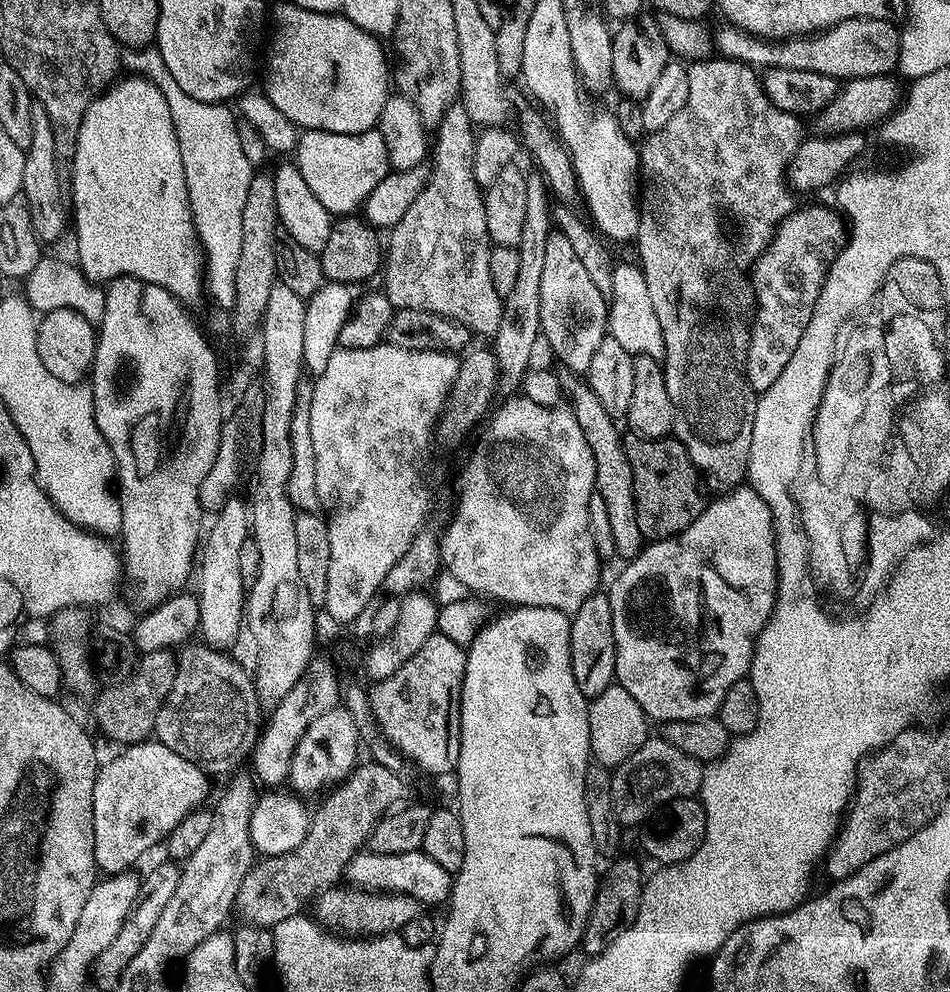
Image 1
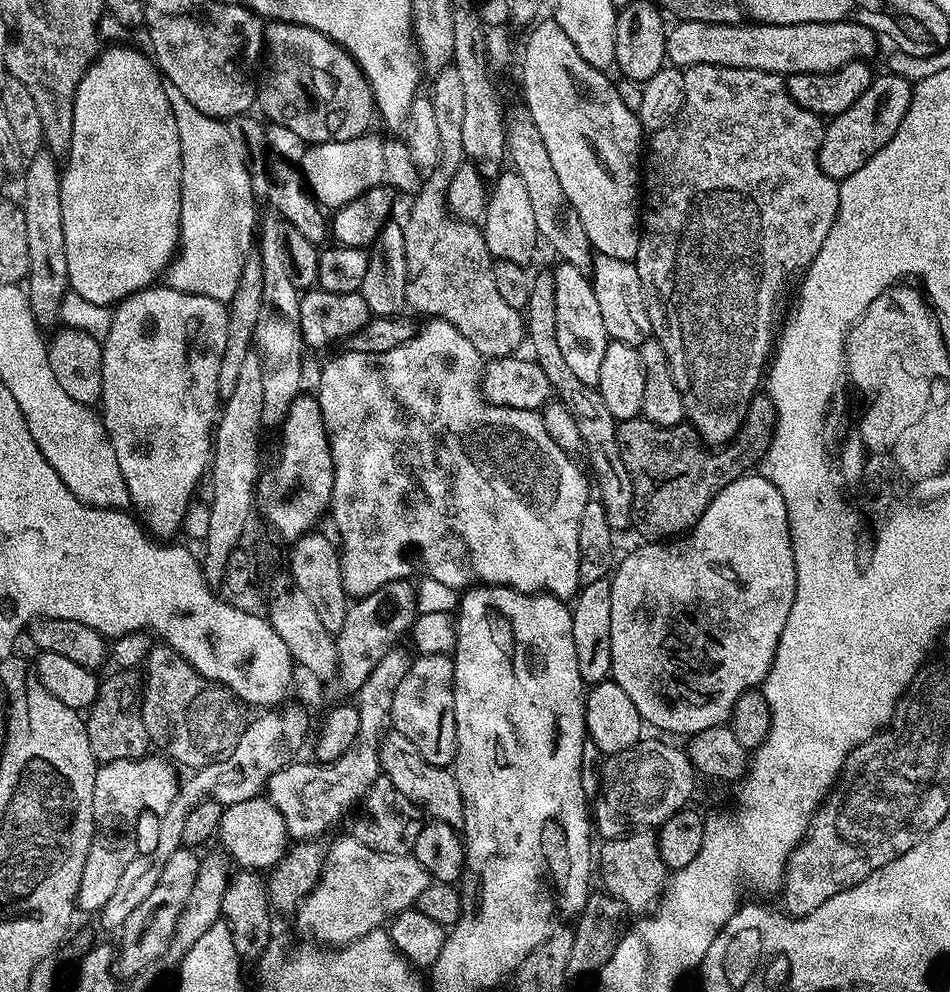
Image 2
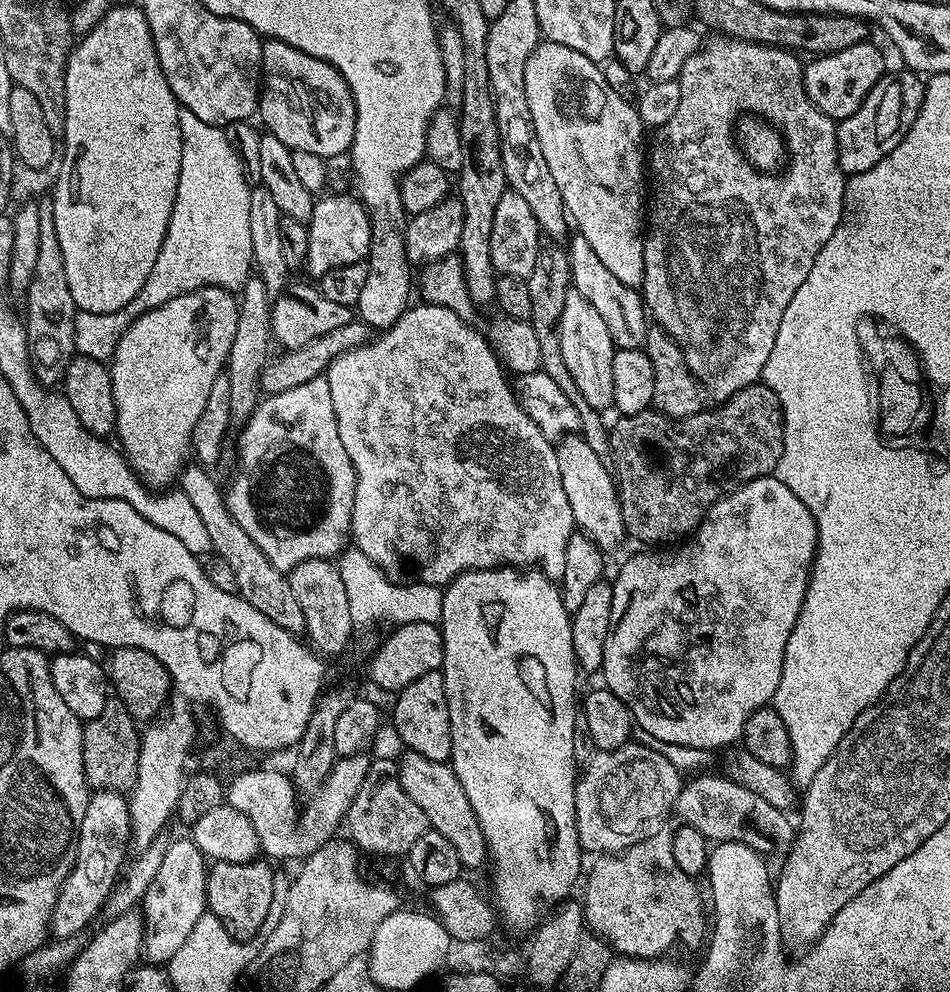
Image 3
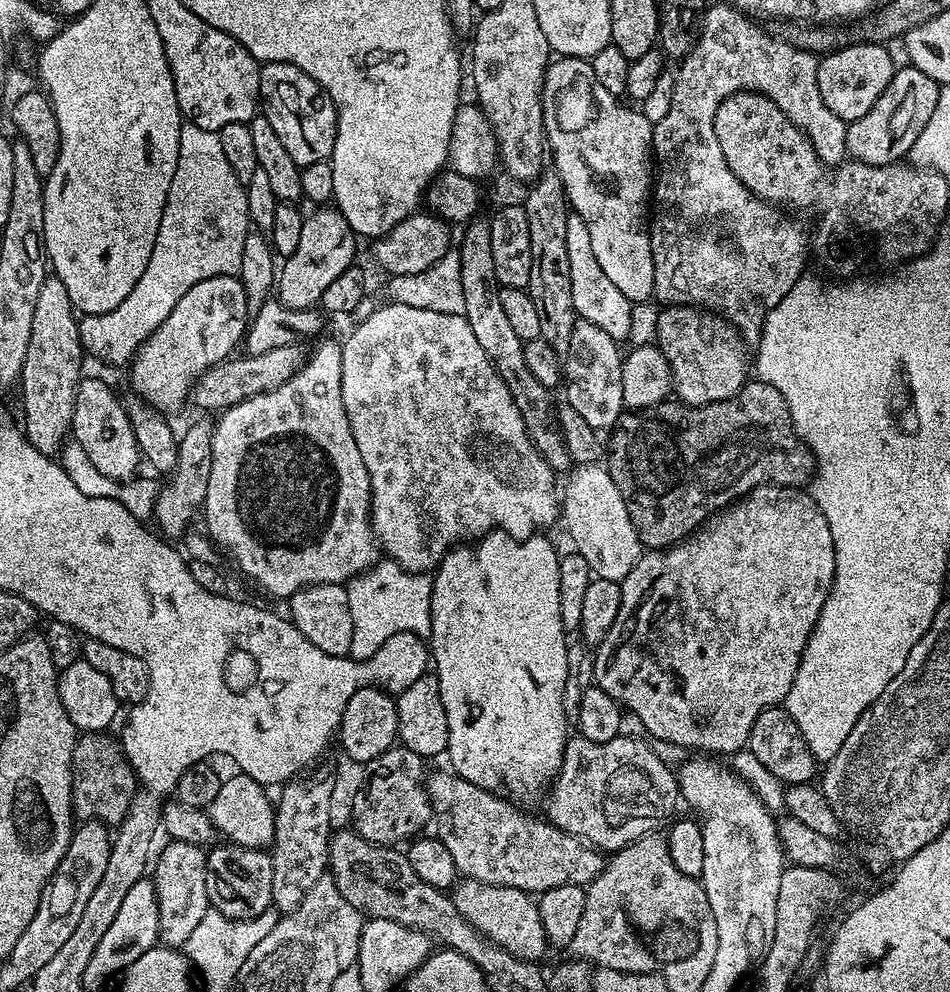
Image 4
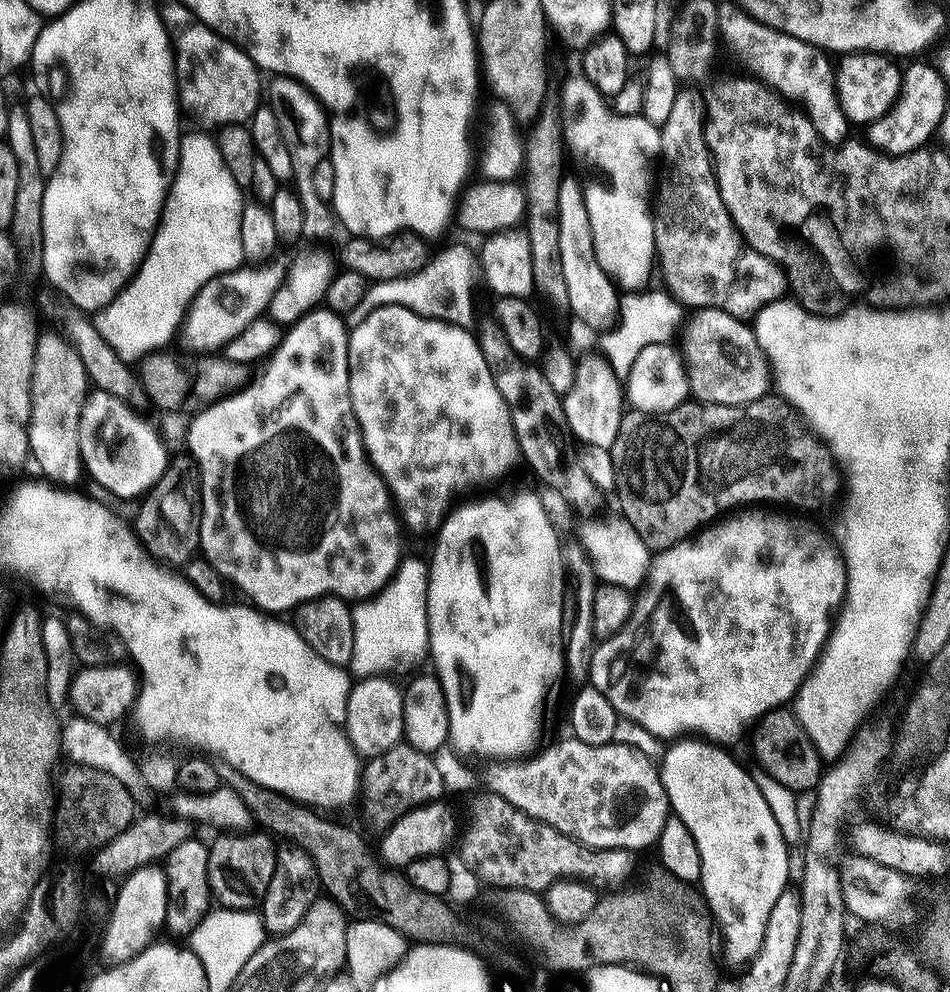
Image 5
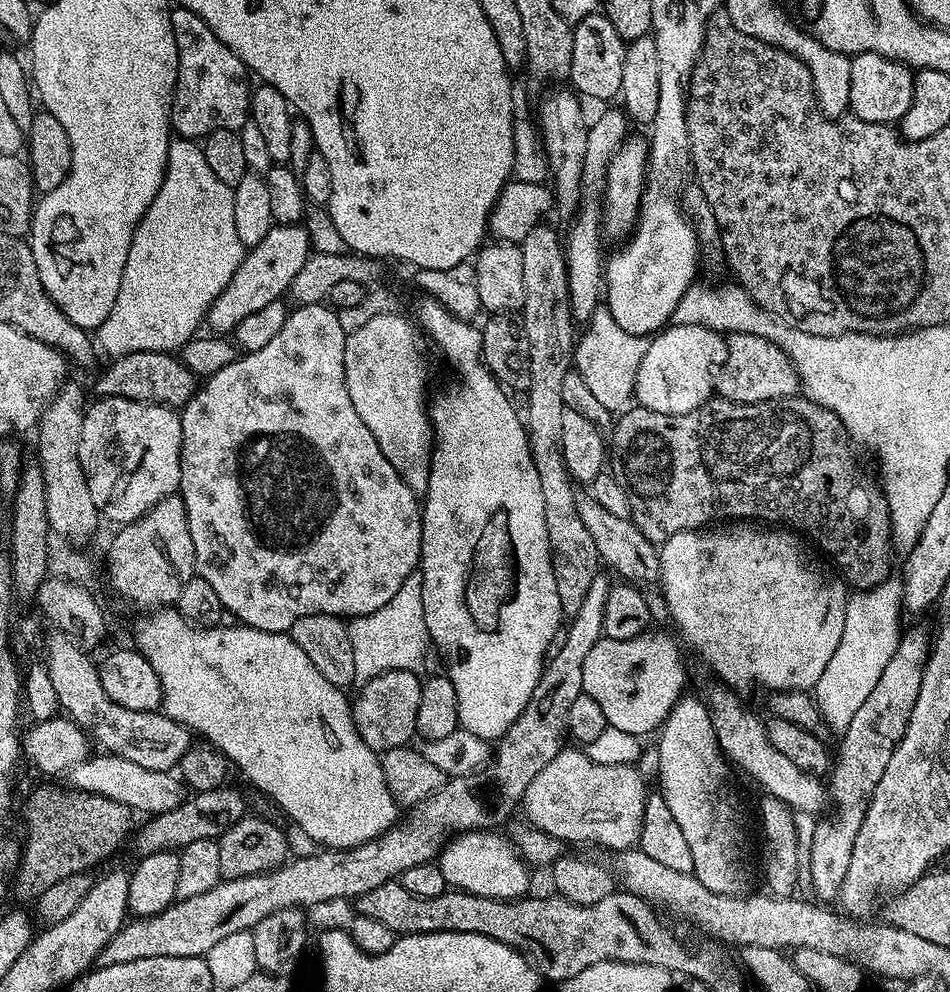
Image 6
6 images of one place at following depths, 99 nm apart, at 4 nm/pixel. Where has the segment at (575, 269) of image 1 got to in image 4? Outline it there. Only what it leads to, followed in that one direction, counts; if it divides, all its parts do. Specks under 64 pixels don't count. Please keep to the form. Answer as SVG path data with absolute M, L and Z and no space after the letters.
M577 319L570 334L570 350L562 364L562 380L568 383L567 407L573 408L583 421L597 430L611 430L625 411L622 398L622 359L621 345L610 334L598 330L590 322Z

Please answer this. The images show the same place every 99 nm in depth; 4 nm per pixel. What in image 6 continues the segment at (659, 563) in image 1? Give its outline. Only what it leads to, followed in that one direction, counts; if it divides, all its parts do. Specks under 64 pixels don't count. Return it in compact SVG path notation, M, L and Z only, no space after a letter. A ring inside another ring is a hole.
M730 522L726 528L709 527L704 531L683 532L674 534L666 543L659 545L660 579L659 587L664 587L664 604L680 631L680 636L716 671L715 679L733 690L748 688L757 684L760 688L768 688L774 692L808 692L815 689L818 678L822 678L822 670L830 666L830 658L834 658L834 650L838 650L838 642L842 642L842 630L846 626L846 610L850 599L850 588L839 575L827 572L810 553L804 549L805 541L795 531L785 530L780 526L757 526L752 522ZM654 632L629 640L602 638L583 663L583 695L598 702L608 726L639 738L646 737L647 732L655 733L686 692L679 646L670 637Z

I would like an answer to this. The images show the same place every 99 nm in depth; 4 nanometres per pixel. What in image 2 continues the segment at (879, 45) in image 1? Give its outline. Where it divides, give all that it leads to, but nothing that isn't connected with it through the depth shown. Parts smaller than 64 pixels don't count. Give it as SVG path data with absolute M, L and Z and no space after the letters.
M679 21L665 35L665 57L673 67L694 65L730 66L762 70L776 75L830 73L854 60L873 59L877 33L852 21L838 23L738 24Z

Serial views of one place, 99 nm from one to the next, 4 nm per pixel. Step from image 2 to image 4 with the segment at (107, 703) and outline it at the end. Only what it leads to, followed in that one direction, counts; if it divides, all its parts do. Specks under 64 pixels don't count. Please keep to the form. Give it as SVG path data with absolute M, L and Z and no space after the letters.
M107 731L81 735L72 755L72 814L80 822L118 826L137 799L138 781L119 739Z

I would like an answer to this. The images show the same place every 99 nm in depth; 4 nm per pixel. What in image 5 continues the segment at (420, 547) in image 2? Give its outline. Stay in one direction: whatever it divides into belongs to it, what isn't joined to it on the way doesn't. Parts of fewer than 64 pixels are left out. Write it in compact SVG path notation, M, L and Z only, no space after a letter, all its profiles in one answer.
M382 306L378 310L374 310L374 314L362 318L362 322L358 322L358 326L349 331L348 369L350 370L350 402L354 406L354 418L360 427L364 449L368 459L376 467L376 472L384 479L388 495L394 501L395 511L407 531L409 528L412 532L435 533L443 524L445 515L453 503L452 492L458 491L467 480L492 480L495 476L502 475L504 468L508 468L512 464L512 460L508 456L514 456L514 458L520 456L510 410L506 406L502 394L498 394L498 386L494 386L490 366L486 366L486 358L482 358L480 344L469 329L459 328L450 322L419 316L414 314L414 310L406 310L402 306Z

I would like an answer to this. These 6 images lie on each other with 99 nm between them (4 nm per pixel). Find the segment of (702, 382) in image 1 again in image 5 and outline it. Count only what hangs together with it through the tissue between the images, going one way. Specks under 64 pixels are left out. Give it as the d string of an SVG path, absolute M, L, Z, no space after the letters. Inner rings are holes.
M736 2L719 5L718 26L723 47L725 44L755 79L763 80L785 100L799 105L825 145L844 143L850 134L850 122L836 97L833 61L828 61L831 59L821 49L755 20ZM681 90L674 98L674 106L670 110L670 118L666 118L666 122L659 125L660 129L660 154L659 159L664 160L664 173L659 173L658 183L654 188L654 230L656 231L656 252L658 255L658 272L660 268L660 276L664 279L663 287L668 295L675 300L679 300L681 305L689 306L707 306L709 308L721 308L726 314L748 318L753 315L762 305L769 304L775 300L781 299L789 291L790 285L788 277L784 275L783 268L779 264L774 263L770 258L766 258L762 254L755 252L749 244L740 237L739 230L734 226L734 222L730 218L730 214L726 210L726 206L722 202L722 194L716 185L716 175L712 172L712 158L708 154L708 147L704 141L704 118L706 115L706 104L696 92L688 92Z

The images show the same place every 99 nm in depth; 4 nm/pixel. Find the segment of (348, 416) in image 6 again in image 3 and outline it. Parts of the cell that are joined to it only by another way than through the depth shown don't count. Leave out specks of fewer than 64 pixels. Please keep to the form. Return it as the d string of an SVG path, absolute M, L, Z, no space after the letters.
M327 375L314 378L302 386L294 386L294 390L282 390L273 396L265 395L260 403L256 405L254 414L239 429L240 432L240 469L236 472L236 477L226 484L226 503L228 510L234 522L250 534L254 546L270 558L270 562L279 572L285 574L294 570L302 562L310 558L322 558L323 560L332 560L339 557L344 551L350 540L352 530L352 507L354 506L354 490L356 489L356 471L350 462L350 454L346 454L346 446L342 446L342 437L338 435L338 418L334 418L334 402L330 402L330 382Z

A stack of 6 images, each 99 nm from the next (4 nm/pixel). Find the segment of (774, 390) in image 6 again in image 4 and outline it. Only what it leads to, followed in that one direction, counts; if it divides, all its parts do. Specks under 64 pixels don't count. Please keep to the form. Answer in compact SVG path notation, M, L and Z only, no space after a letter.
M664 306L657 314L655 347L670 366L672 392L682 404L713 404L734 398L749 383L750 352L727 320L695 306Z

